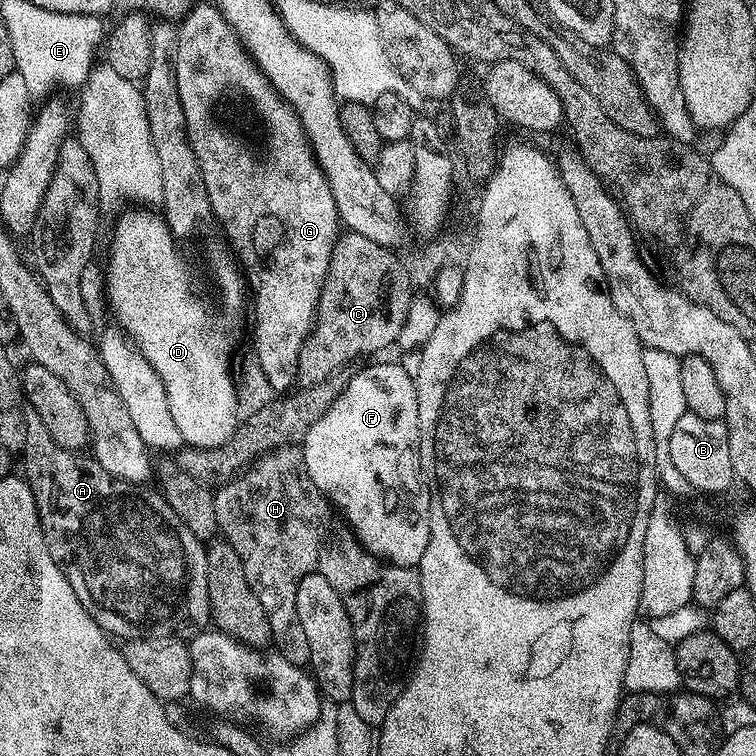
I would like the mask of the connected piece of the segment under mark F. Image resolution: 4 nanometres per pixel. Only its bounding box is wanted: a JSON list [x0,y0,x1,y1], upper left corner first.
[302,364,430,568]

